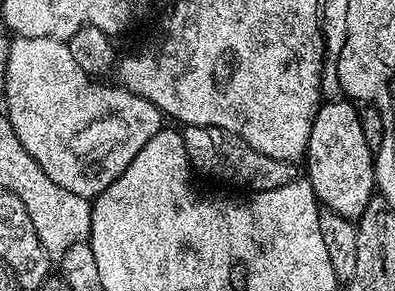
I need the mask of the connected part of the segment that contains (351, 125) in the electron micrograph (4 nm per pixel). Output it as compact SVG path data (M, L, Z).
M325 100L321 104L310 127L307 161L306 180L314 187L321 206L342 217L360 218L377 192L376 162L374 150L366 143L366 135L362 135L357 106L351 100Z

